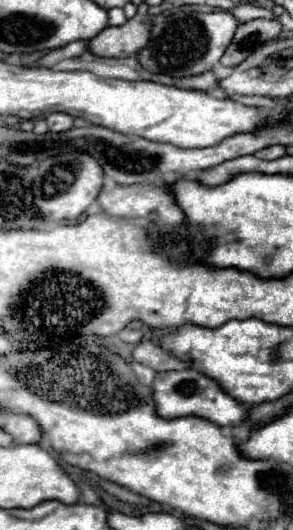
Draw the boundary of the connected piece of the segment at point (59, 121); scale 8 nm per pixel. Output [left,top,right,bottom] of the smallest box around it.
[46,113,72,133]

